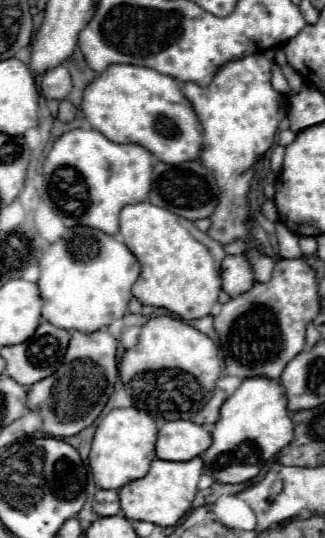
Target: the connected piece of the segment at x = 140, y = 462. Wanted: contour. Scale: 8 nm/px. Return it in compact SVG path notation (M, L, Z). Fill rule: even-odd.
M135 407L113 409L111 413L107 413L97 425L89 453L89 463L95 483L101 489L119 489L129 481L145 477L151 461L155 459L155 437L157 437L157 427L155 421L147 417L147 413Z

